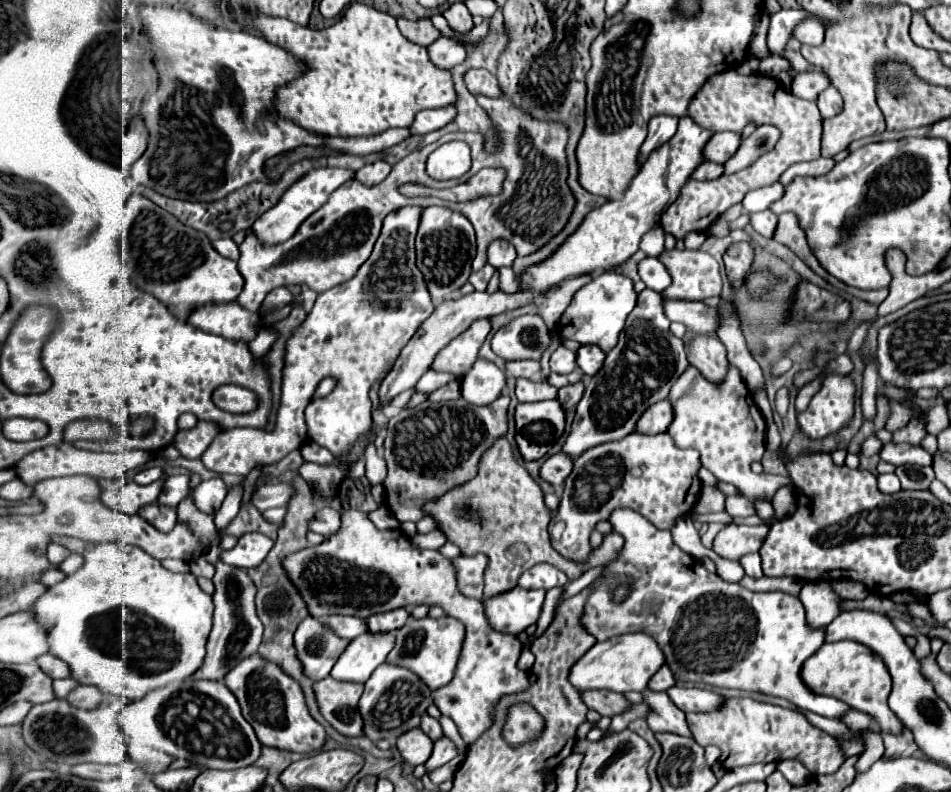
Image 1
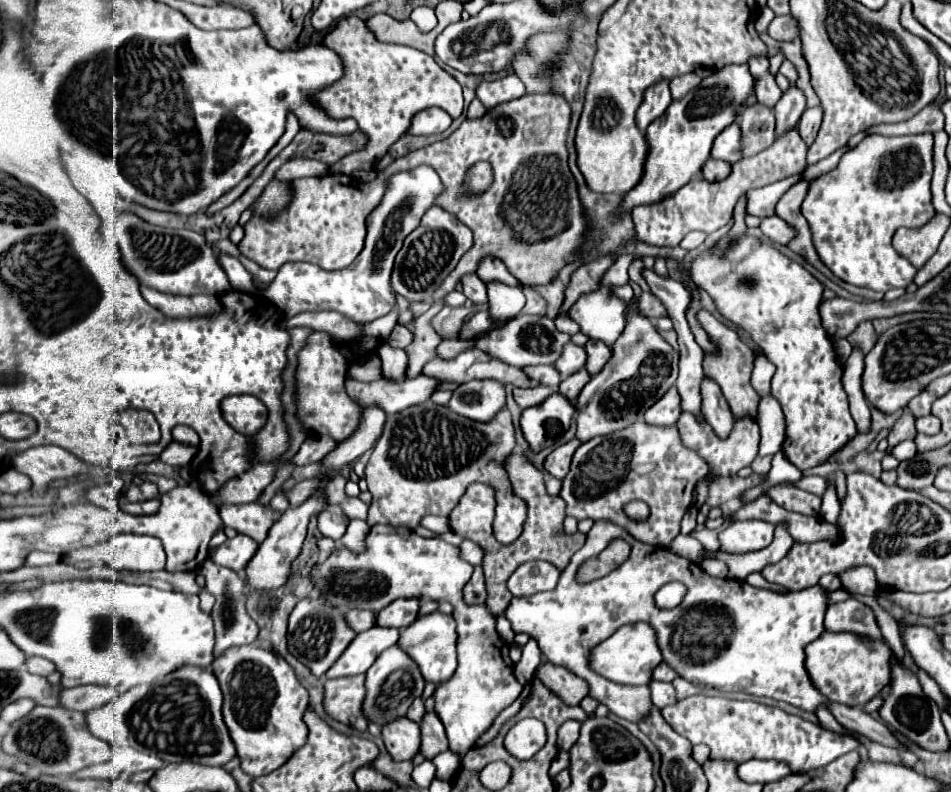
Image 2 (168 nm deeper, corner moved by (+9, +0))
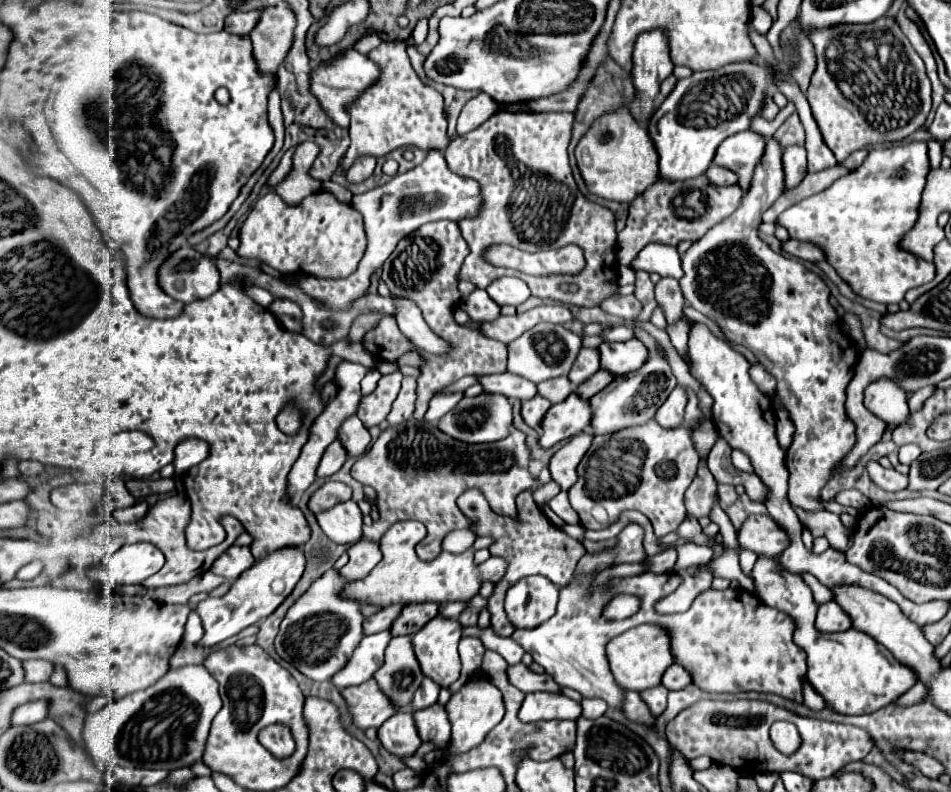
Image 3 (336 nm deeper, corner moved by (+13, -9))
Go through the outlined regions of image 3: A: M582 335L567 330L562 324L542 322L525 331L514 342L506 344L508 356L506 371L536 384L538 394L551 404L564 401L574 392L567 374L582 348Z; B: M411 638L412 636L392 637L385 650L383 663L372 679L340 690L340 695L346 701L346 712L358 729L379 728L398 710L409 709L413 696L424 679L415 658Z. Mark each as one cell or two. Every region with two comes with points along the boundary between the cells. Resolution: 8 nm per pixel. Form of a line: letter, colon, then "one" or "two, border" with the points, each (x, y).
A: two, border (566, 376), (559, 375), (536, 384)
B: two, border (372, 678), (384, 694), (397, 710)

